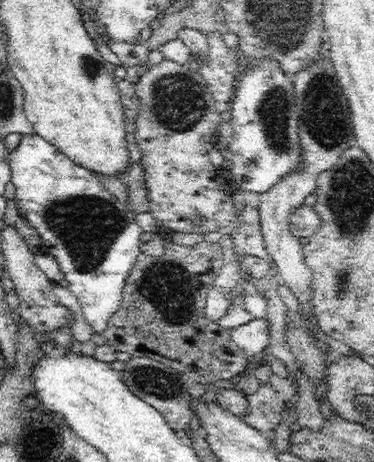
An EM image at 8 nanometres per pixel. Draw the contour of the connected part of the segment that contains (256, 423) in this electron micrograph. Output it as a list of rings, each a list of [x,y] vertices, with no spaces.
[[[262,383],[255,394],[247,396],[248,412],[242,419],[254,429],[271,434],[286,414],[286,402],[279,400],[270,383]]]

